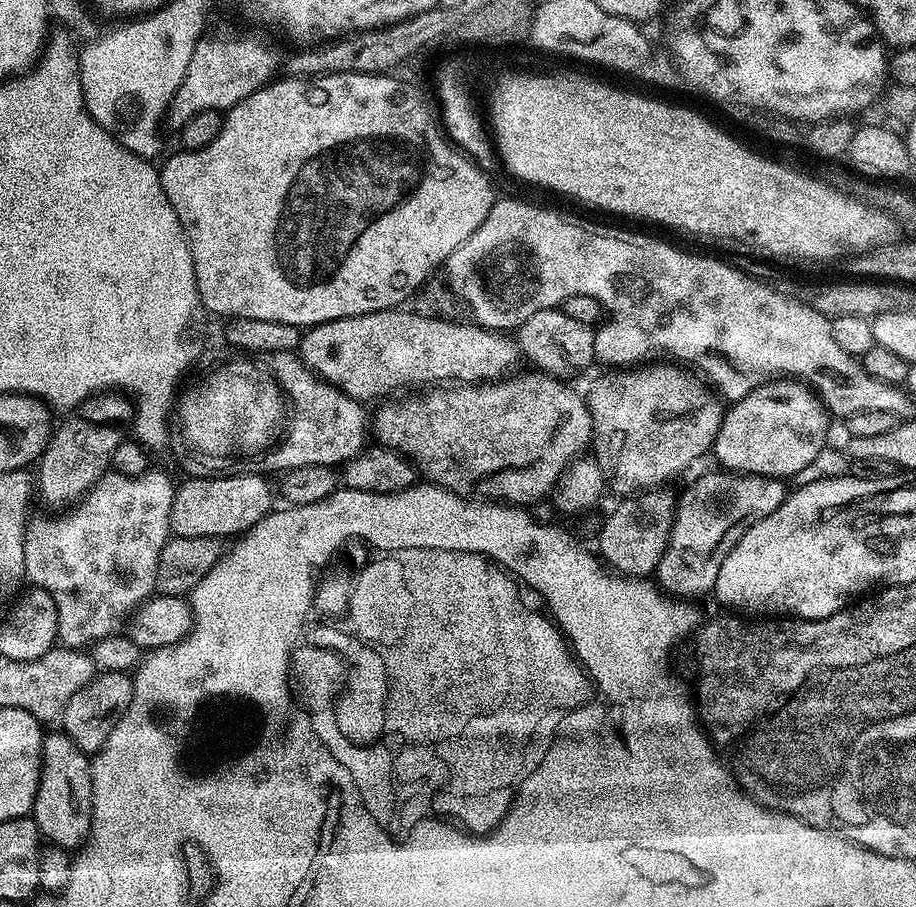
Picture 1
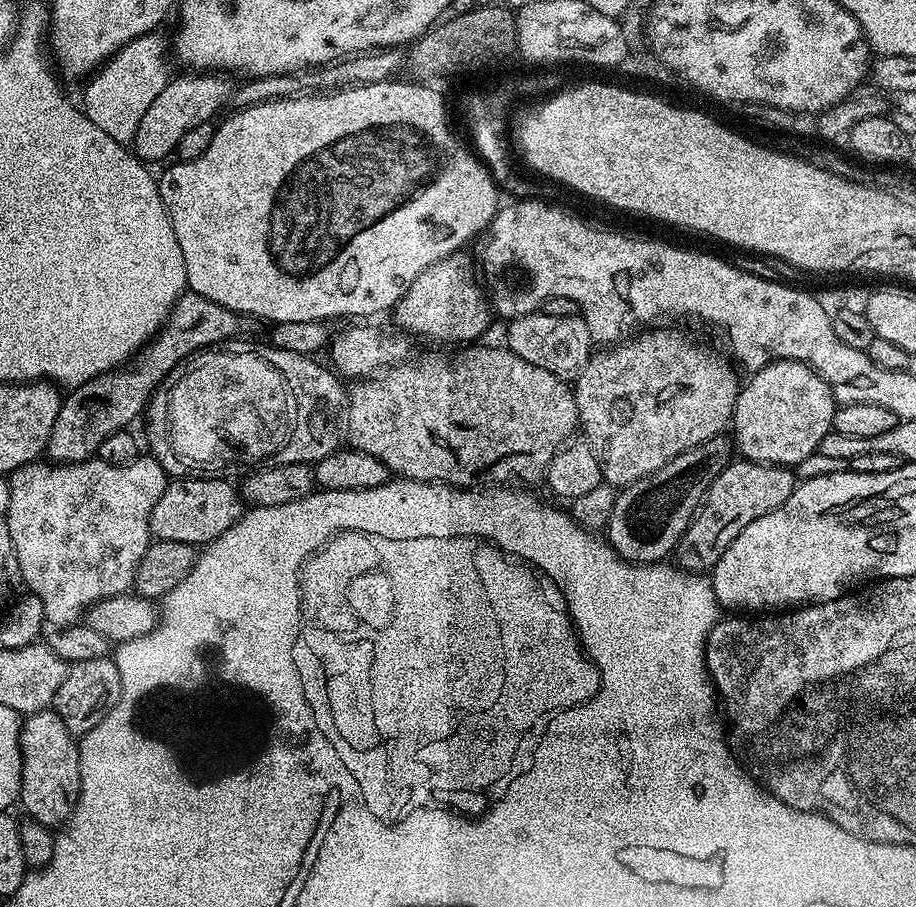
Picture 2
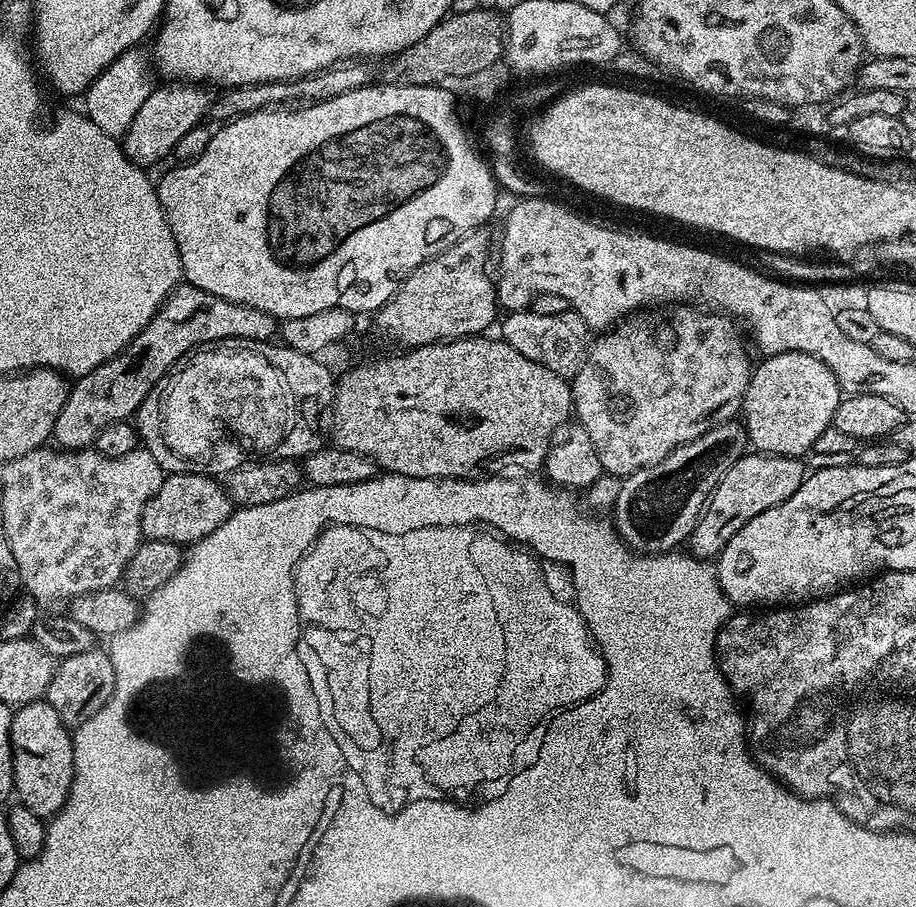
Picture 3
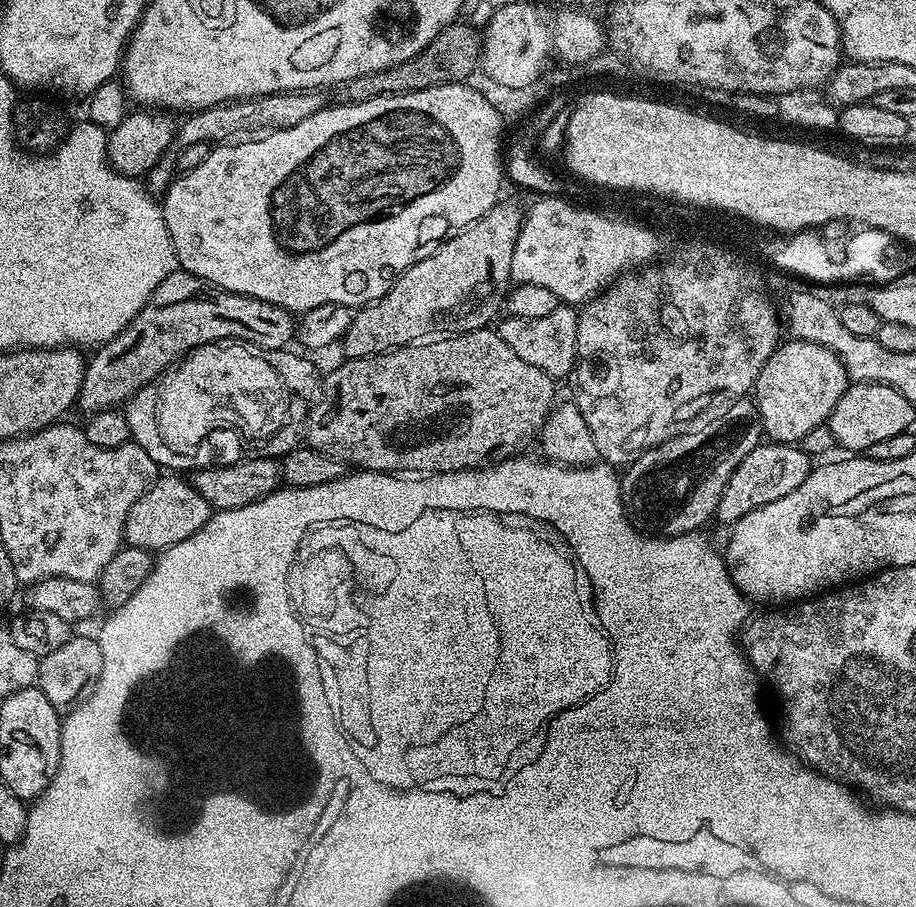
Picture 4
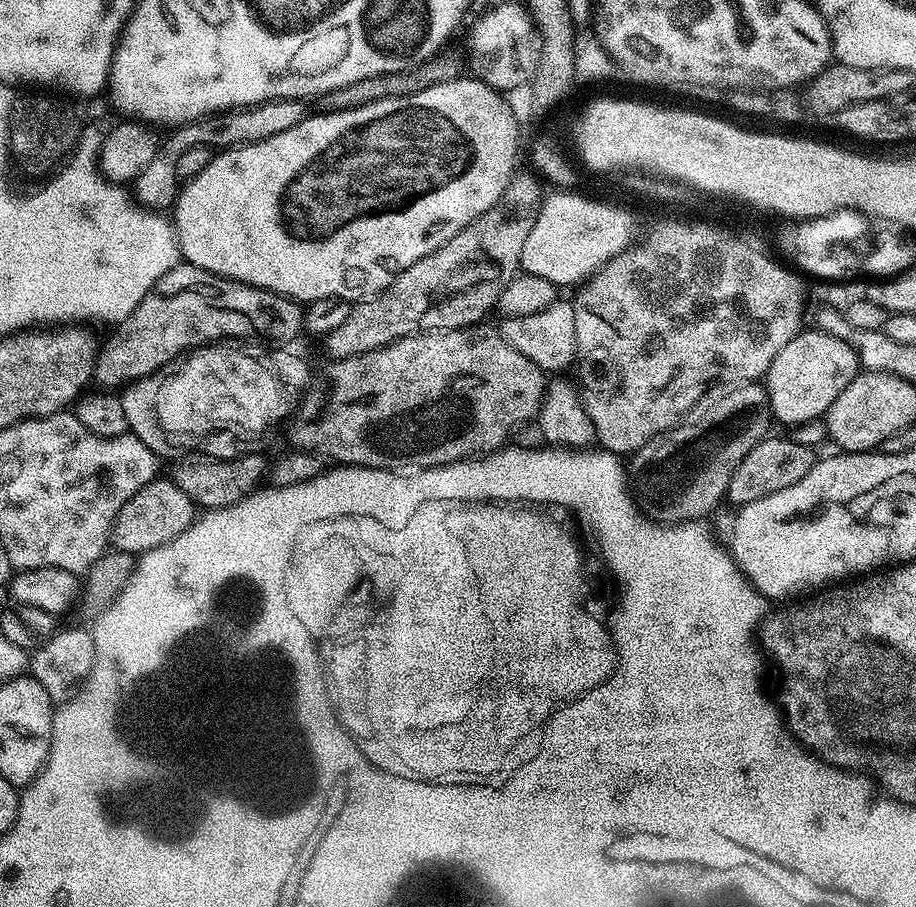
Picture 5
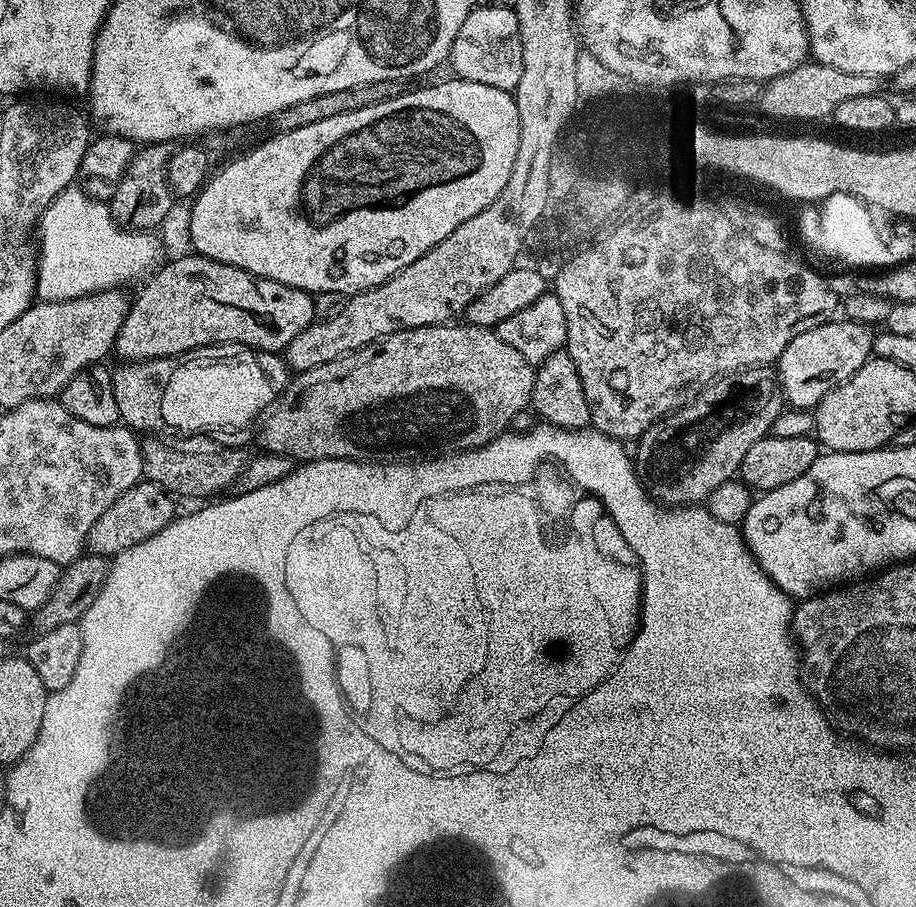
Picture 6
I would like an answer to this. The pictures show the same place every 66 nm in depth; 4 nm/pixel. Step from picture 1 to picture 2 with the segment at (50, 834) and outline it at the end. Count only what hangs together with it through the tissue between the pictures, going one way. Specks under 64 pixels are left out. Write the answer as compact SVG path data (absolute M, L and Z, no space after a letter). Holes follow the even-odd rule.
M55 710L31 713L23 721L20 730L20 752L24 758L22 762L22 786L20 787L19 807L29 812L31 819L37 824L43 824L49 830L67 825L76 809L80 797L80 746L77 737L62 722L62 718Z

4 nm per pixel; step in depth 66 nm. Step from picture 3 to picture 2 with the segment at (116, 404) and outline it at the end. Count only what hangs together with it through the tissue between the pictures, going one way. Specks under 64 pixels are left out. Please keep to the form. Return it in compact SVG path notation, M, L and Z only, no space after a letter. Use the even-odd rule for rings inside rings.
M188 290L172 305L172 313L164 321L158 335L137 352L130 366L121 366L115 372L104 372L90 382L71 389L61 399L58 418L48 439L46 456L57 465L81 464L96 456L98 446L110 434L125 431L131 420L141 419L146 402L163 383L165 376L176 369L185 358L215 346L222 340L235 337L237 313L226 310L198 293Z

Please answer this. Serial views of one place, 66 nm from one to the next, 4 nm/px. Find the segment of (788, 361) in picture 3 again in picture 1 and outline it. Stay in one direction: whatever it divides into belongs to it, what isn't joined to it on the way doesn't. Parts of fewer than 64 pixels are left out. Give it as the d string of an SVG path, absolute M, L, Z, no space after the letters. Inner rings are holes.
M773 378L725 411L716 435L714 457L721 469L730 472L792 478L826 447L829 427L830 413L813 389L796 378Z

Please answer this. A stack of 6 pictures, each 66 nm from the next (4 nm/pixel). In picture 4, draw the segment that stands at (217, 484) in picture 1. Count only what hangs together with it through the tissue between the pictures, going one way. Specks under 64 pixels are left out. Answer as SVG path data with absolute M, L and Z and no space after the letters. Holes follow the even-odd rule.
M176 474L164 475L148 487L142 498L134 502L134 506L130 506L124 523L124 539L131 547L149 550L171 548L190 538L190 534L202 530L214 515L212 505L202 498L202 494L198 494L198 490L187 479L179 480Z

